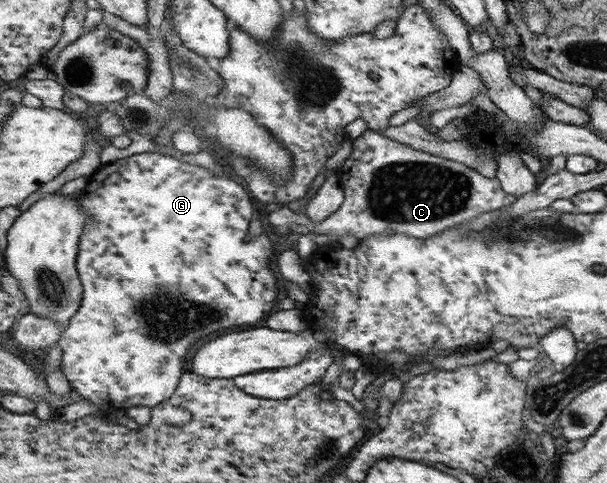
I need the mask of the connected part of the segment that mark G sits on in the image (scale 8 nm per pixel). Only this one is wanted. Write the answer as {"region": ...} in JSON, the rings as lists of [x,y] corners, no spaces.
{"region":[[[145,152],[102,165],[90,179],[81,194],[82,207],[85,207],[94,218],[88,223],[86,234],[83,234],[82,249],[78,259],[78,268],[85,286],[86,297],[79,314],[67,326],[63,339],[59,341],[59,346],[63,346],[63,352],[65,352],[63,367],[70,389],[75,391],[76,395],[81,395],[83,399],[98,405],[108,403],[117,410],[128,410],[137,406],[153,408],[174,395],[179,377],[183,373],[187,349],[193,343],[223,329],[259,324],[259,321],[268,317],[269,313],[277,312],[279,285],[277,285],[275,273],[271,271],[271,259],[275,255],[275,249],[267,233],[245,241],[249,233],[251,213],[253,213],[251,199],[243,186],[229,176],[218,177],[206,168],[187,164],[173,156]]]}

